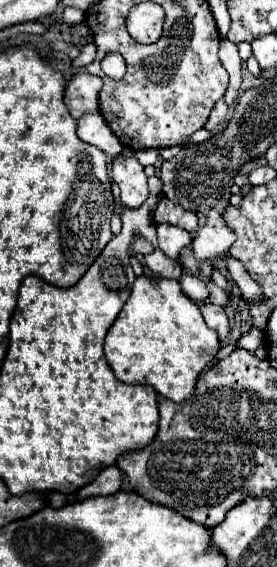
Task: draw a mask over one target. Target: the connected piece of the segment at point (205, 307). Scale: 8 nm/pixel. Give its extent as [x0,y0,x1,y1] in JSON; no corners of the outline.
[200,304,230,342]

